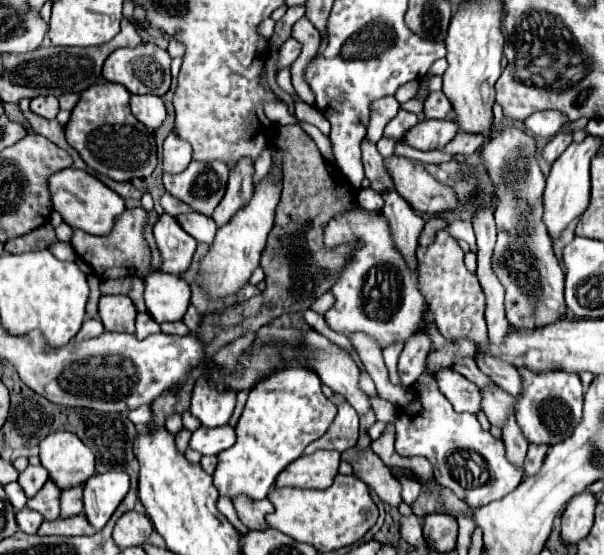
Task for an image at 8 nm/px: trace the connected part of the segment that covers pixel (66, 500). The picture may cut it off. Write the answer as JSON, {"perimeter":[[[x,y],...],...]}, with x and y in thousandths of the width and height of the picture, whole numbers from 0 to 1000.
{"perimeter":[[[137,876],[111,879],[101,886],[101,930],[124,930],[137,923]]]}

